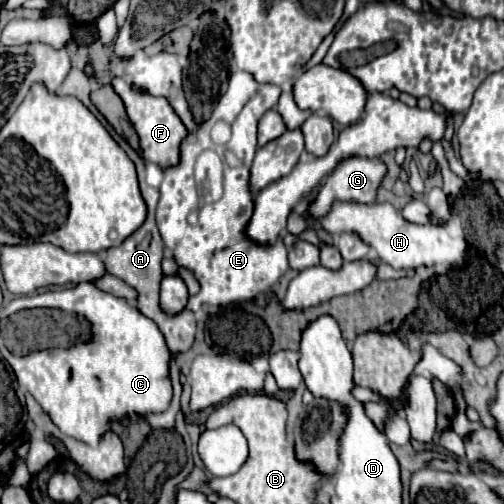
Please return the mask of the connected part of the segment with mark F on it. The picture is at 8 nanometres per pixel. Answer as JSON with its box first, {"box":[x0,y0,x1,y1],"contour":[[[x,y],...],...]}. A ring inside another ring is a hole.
{"box":[110,77,188,169],"contour":[[[112,77],[110,83],[116,89],[116,93],[122,97],[126,111],[128,111],[128,117],[130,117],[130,121],[132,121],[138,137],[140,137],[142,157],[146,161],[156,163],[162,169],[178,165],[180,163],[180,145],[188,137],[188,129],[184,127],[184,123],[180,121],[176,111],[170,107],[170,103],[164,97],[152,97],[152,95],[146,95],[142,91],[136,91],[122,77]]]}

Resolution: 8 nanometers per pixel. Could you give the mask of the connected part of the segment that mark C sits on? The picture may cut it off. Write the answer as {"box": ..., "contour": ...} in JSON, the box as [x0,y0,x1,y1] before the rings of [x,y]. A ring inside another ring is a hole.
{"box":[2,283,172,447],"contour":[[[78,283],[68,289],[16,297],[2,309],[2,317],[18,309],[28,309],[28,307],[58,307],[62,311],[76,313],[90,325],[90,339],[75,344],[76,347],[70,347],[64,353],[56,354],[55,350],[52,352],[41,350],[26,357],[4,355],[4,359],[14,369],[18,385],[24,387],[40,403],[40,407],[50,415],[52,423],[64,435],[96,447],[96,443],[100,441],[100,435],[104,435],[104,431],[110,429],[110,421],[120,419],[124,415],[144,415],[150,411],[158,411],[158,413],[166,411],[172,399],[172,385],[168,377],[170,353],[166,349],[160,329],[150,319],[144,319],[144,315],[140,315],[140,311],[136,311],[134,305],[130,305],[126,299],[108,295],[92,287],[92,283]]]}

